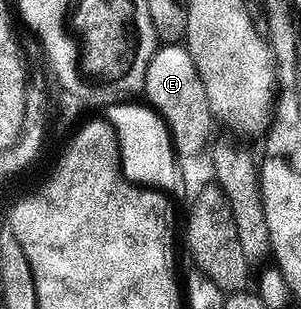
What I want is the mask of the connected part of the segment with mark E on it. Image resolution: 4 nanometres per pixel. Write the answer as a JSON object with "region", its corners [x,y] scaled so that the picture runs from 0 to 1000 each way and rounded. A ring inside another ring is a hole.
{"region":[[[542,146],[518,162],[482,236],[472,304],[488,307],[485,330],[525,359],[555,401],[555,417],[568,427],[568,469],[598,518],[618,521],[668,498],[674,485],[691,485],[688,460],[701,450],[701,398],[708,401],[694,314],[681,314],[681,275],[668,275],[654,210],[641,210],[641,184],[618,149]]]}

